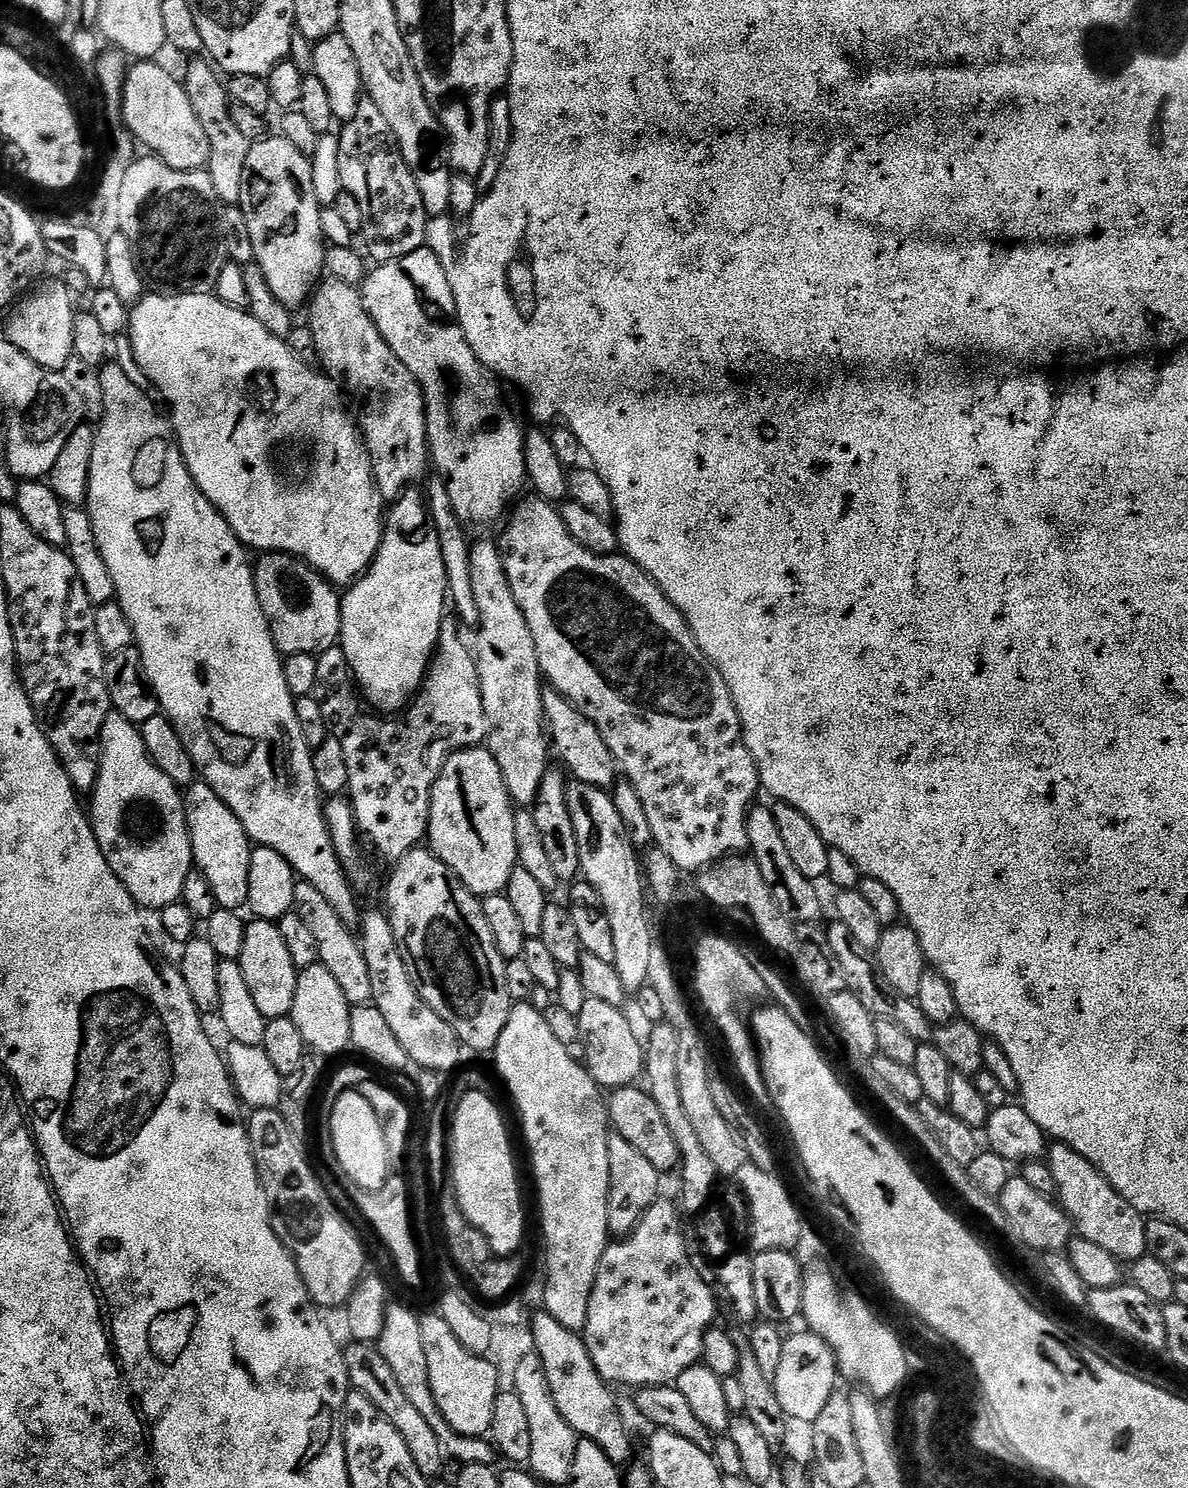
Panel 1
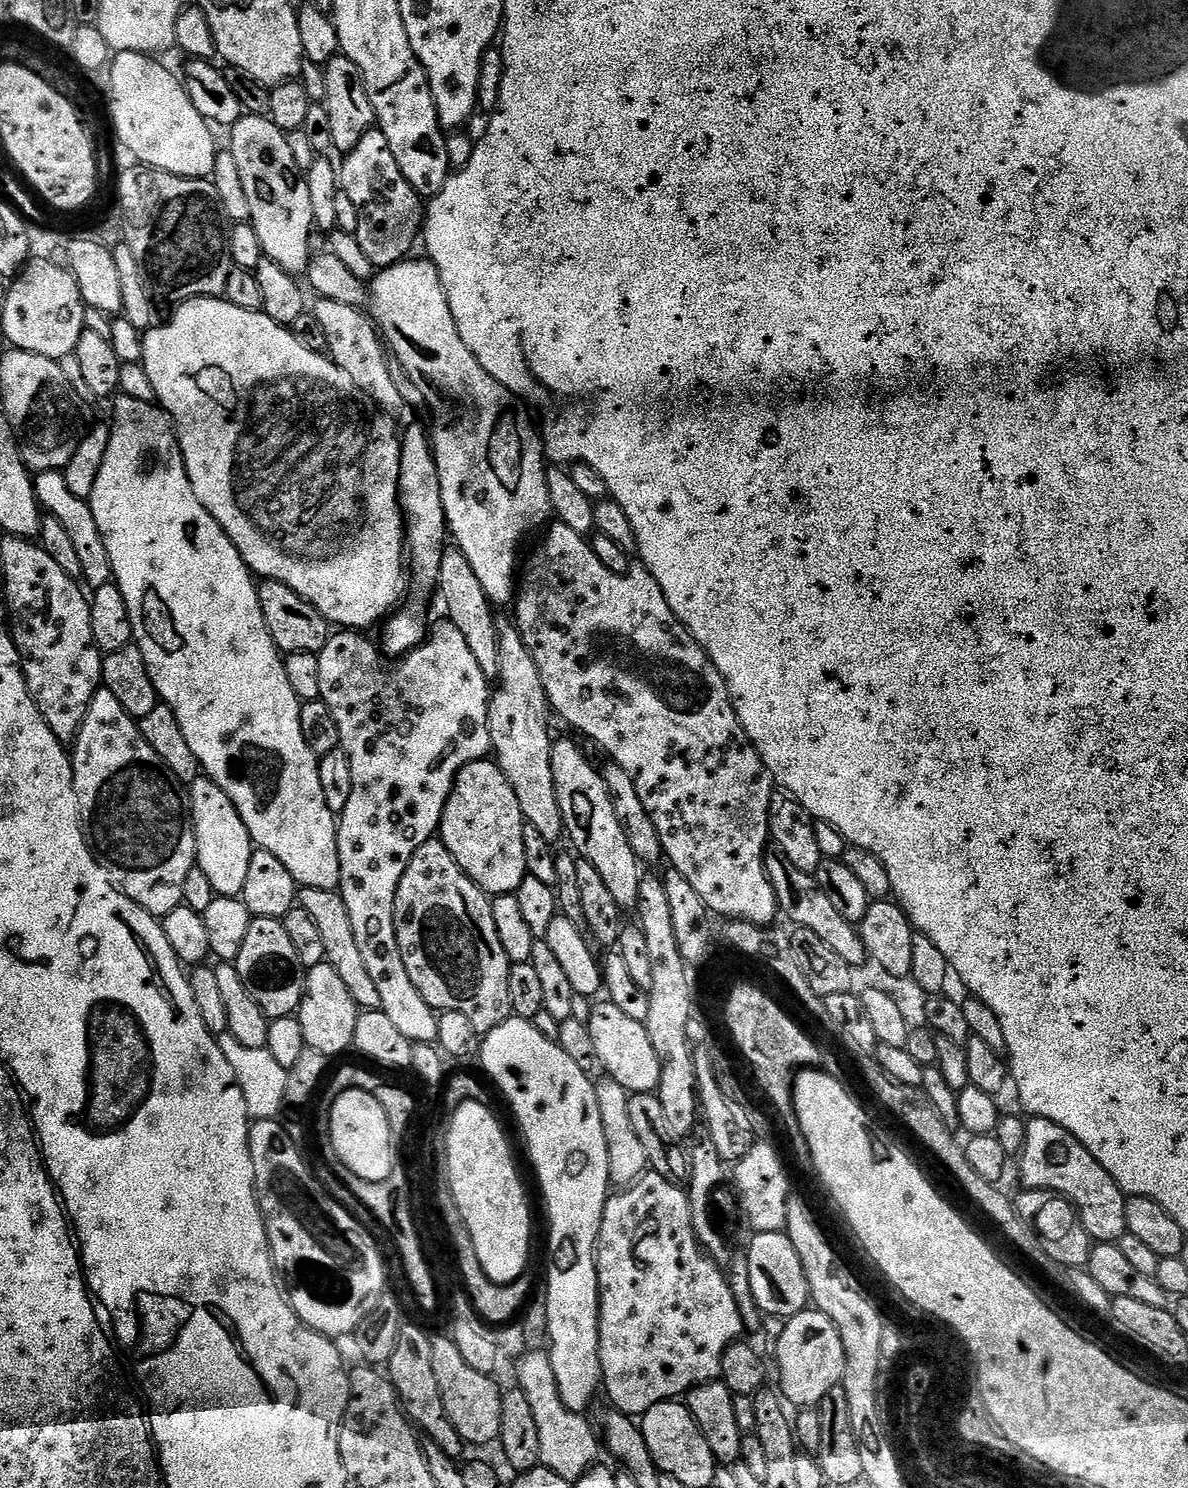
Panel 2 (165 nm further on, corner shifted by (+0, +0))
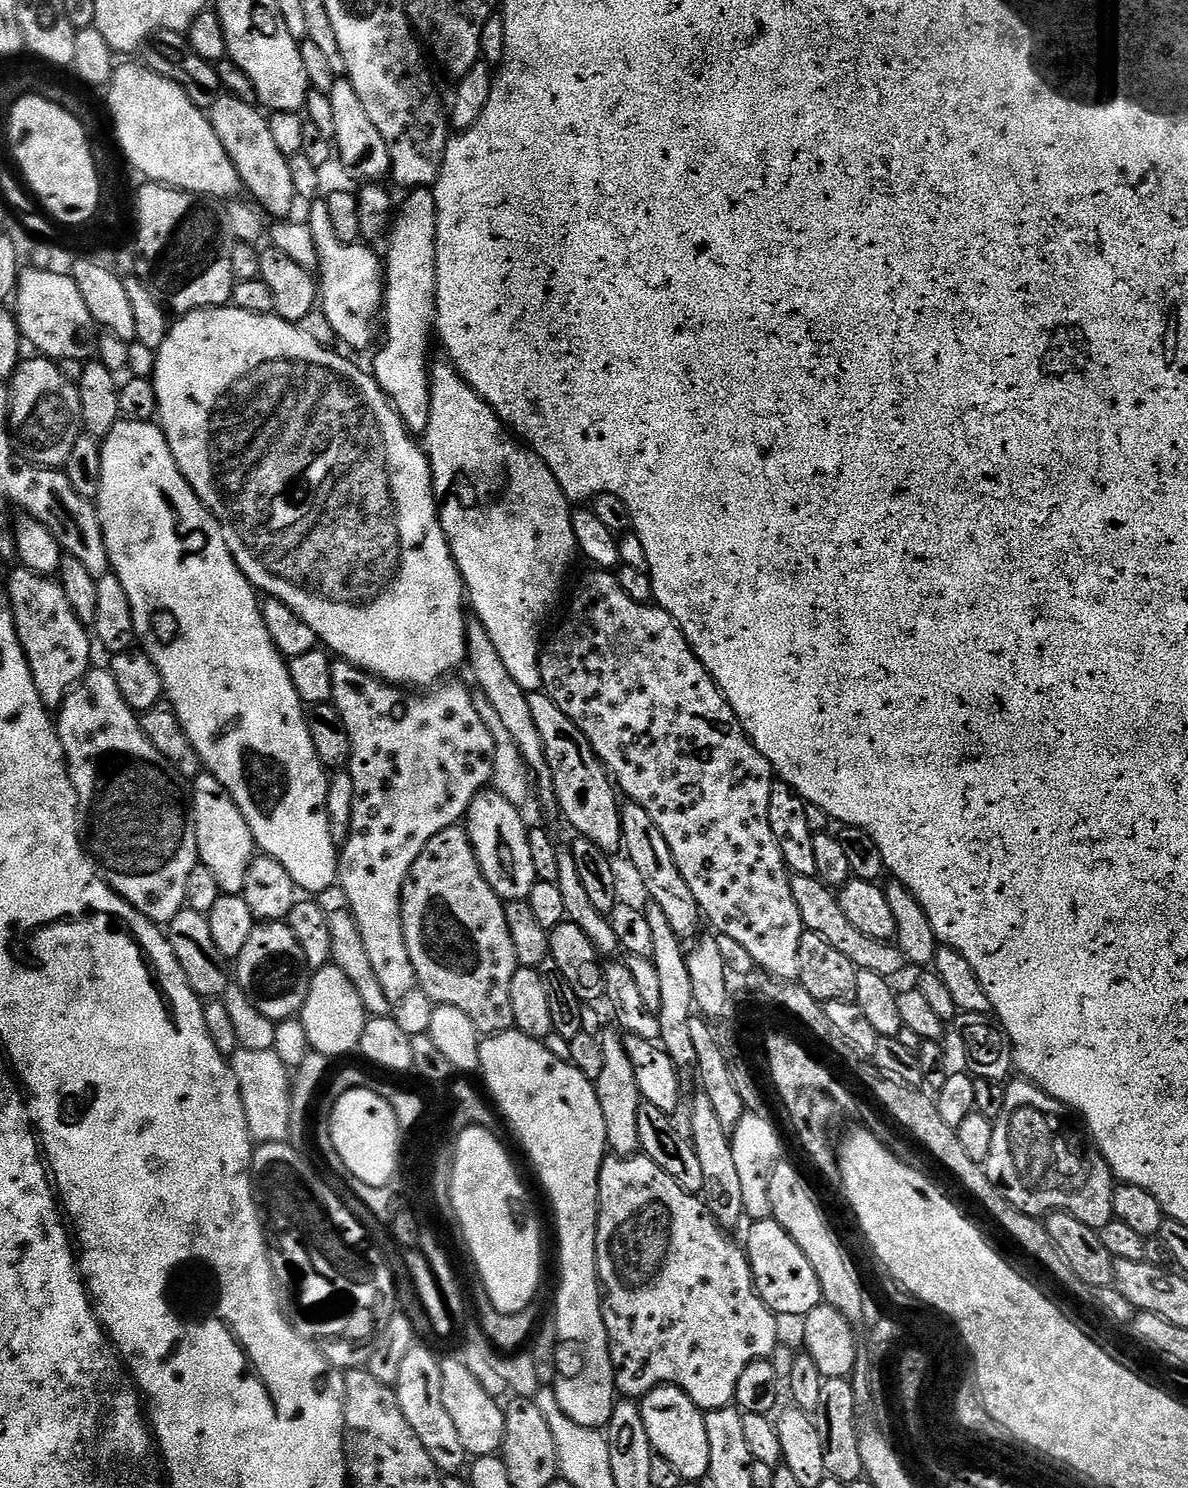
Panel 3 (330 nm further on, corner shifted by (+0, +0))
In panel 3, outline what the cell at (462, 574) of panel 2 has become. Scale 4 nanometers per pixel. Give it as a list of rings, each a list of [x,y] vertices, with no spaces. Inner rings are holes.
[[[477,620],[469,621],[467,630],[467,665],[471,670],[479,688],[484,692],[494,705],[494,710],[501,715],[502,722],[505,723],[506,730],[518,743],[519,752],[526,761],[529,773],[534,777],[534,796],[540,799],[540,808],[548,816],[561,815],[558,794],[554,790],[554,778],[550,771],[548,759],[545,757],[545,746],[542,744],[542,736],[538,732],[538,726],[534,723],[534,716],[531,713],[528,697],[529,695],[518,686],[518,682],[510,676],[510,672],[502,663],[498,650],[494,647],[494,642],[490,642],[489,635],[486,634],[485,627]]]

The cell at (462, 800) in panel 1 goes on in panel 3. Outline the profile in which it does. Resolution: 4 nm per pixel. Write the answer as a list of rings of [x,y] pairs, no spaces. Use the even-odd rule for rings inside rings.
[[[482,790],[468,807],[466,827],[486,882],[501,900],[526,900],[536,885],[534,858],[530,856],[529,825],[520,817],[521,809],[495,790]]]

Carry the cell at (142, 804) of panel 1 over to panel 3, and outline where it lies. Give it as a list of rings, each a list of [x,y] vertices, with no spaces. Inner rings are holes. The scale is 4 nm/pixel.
[[[93,667],[84,675],[83,680],[72,689],[72,693],[64,699],[56,720],[56,732],[60,735],[60,741],[64,747],[64,759],[68,762],[68,773],[78,798],[82,836],[90,845],[90,852],[95,863],[107,873],[106,879],[114,891],[124,897],[128,903],[133,904],[143,916],[147,916],[157,926],[171,924],[179,912],[186,907],[186,884],[190,882],[190,870],[194,870],[194,866],[200,858],[198,838],[196,837],[196,822],[192,819],[190,788],[186,783],[185,776],[156,749],[154,742],[150,742],[150,738],[146,738],[146,734],[140,725],[140,716],[128,705],[126,698],[122,698],[122,690],[114,678],[114,674],[107,667]]]

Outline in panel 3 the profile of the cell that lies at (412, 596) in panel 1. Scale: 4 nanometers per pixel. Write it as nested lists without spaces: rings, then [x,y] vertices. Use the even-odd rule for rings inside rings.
[[[431,187],[413,188],[407,193],[404,201],[399,201],[398,211],[390,224],[387,233],[388,260],[384,264],[384,306],[382,309],[382,340],[384,345],[380,353],[372,360],[371,375],[376,377],[378,386],[388,395],[395,406],[397,414],[404,420],[409,433],[427,433],[430,422],[430,406],[432,405],[432,365],[428,360],[434,344],[434,329],[436,327],[436,235],[438,234],[438,206],[436,194]]]

